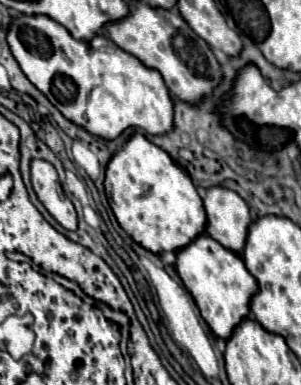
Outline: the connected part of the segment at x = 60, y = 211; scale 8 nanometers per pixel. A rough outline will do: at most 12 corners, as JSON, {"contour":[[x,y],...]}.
{"contour":[[30,161],[30,179],[40,203],[70,231],[78,219],[56,169]]}

